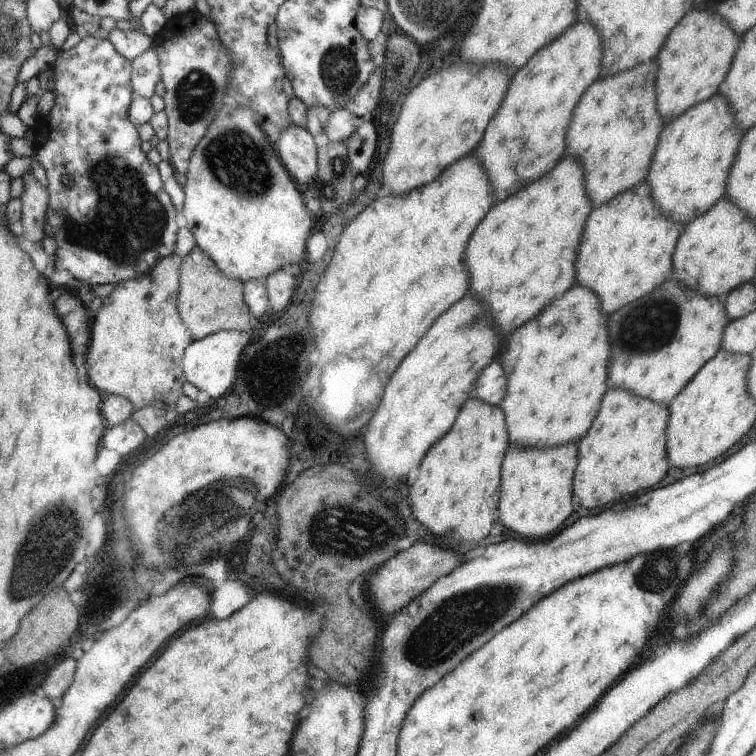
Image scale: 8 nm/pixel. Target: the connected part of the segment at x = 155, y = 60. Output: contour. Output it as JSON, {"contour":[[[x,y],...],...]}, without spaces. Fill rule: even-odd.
{"contour":[[[155,46],[131,61],[131,83],[134,96],[147,99],[154,96],[156,83],[161,80],[161,62]]]}

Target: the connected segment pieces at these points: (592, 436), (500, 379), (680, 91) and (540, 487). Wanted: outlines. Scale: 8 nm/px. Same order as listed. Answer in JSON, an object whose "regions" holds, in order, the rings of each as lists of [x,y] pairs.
{"regions":[[[[610,388],[596,426],[580,440],[580,470],[576,470],[576,496],[588,510],[622,500],[622,496],[648,490],[658,484],[668,464],[668,405],[640,398],[624,388]]],[[[492,361],[482,372],[470,398],[499,405],[507,396],[508,378],[500,361]]],[[[692,10],[692,14],[672,30],[672,38],[668,38],[666,44],[658,54],[664,70],[660,70],[660,78],[656,80],[656,92],[660,94],[660,110],[664,110],[664,118],[670,122],[691,106],[710,98],[712,92],[718,92],[739,50],[740,36],[718,14]]],[[[576,444],[526,450],[512,447],[507,454],[503,464],[504,498],[500,498],[499,522],[529,540],[549,539],[574,512],[572,478],[578,464],[578,448]]]]}

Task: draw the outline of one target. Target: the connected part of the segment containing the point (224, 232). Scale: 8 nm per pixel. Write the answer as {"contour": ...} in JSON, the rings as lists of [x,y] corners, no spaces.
{"contour":[[[224,105],[216,113],[215,120],[191,154],[181,212],[183,223],[191,230],[197,245],[211,255],[225,275],[243,283],[256,279],[266,281],[286,264],[300,264],[312,232],[312,218],[306,212],[302,194],[293,176],[282,166],[275,145],[270,144],[266,132],[254,120],[254,111],[252,107]]]}

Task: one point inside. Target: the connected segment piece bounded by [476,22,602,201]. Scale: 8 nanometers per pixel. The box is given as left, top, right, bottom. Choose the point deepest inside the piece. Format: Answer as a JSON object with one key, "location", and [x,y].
{"location":[527,138]}

